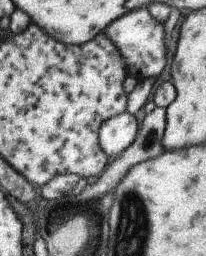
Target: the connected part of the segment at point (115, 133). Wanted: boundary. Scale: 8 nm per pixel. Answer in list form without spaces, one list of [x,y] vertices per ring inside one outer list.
[[[127,111],[113,115],[99,125],[99,147],[109,159],[115,158],[123,149],[131,145],[137,132],[135,117]]]

